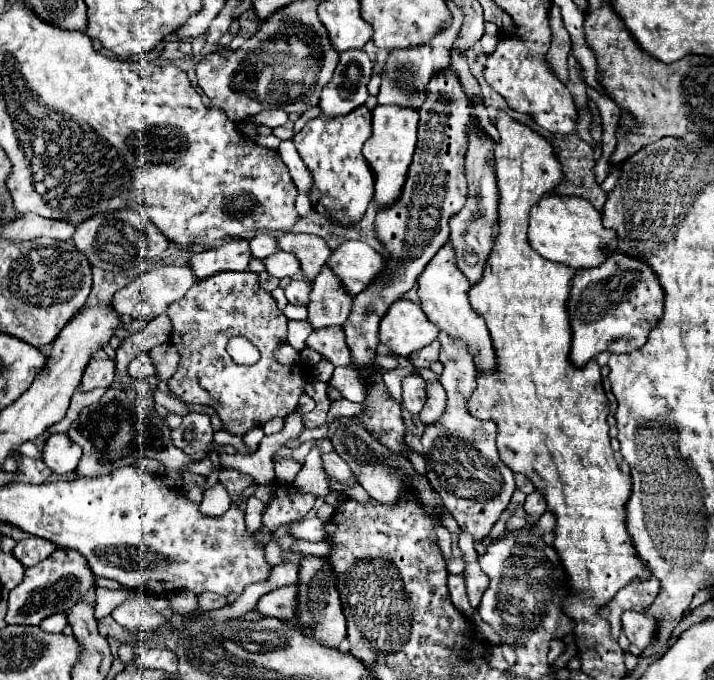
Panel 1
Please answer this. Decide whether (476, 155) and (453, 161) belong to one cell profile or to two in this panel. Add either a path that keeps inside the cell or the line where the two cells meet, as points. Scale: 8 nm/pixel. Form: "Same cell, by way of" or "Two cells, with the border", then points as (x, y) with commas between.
Two cells, with the border (449, 241), (451, 233), (449, 220), (458, 211), (462, 210), (468, 198), (465, 154), (468, 148), (467, 130), (469, 124), (473, 122)

